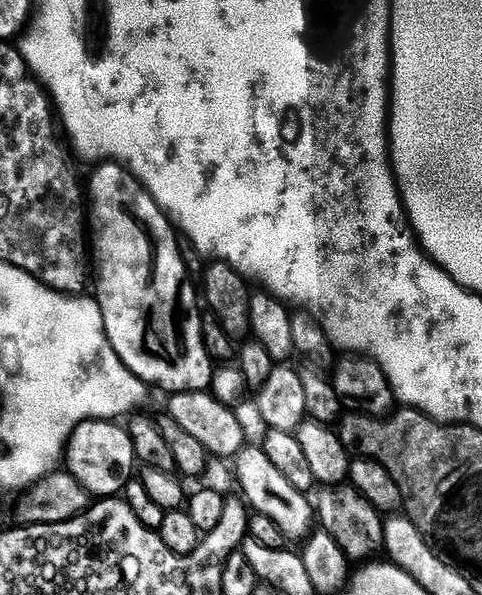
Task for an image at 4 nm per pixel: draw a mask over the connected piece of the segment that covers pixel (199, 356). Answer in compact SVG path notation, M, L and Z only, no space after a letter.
M101 162L96 165L93 177L87 180L87 200L91 207L87 212L87 224L91 229L91 260L95 265L95 284L97 280L97 293L95 299L99 310L103 314L103 326L115 354L128 366L140 380L144 380L146 385L162 388L165 394L175 392L204 392L212 385L213 370L215 361L210 356L207 346L203 342L203 326L201 318L203 315L202 305L199 303L199 292L193 289L193 284L185 280L185 260L181 257L181 248L177 245L178 229L174 221L166 216L165 211L155 202L155 198L149 191L141 185L140 180L129 171L128 167L116 162Z

